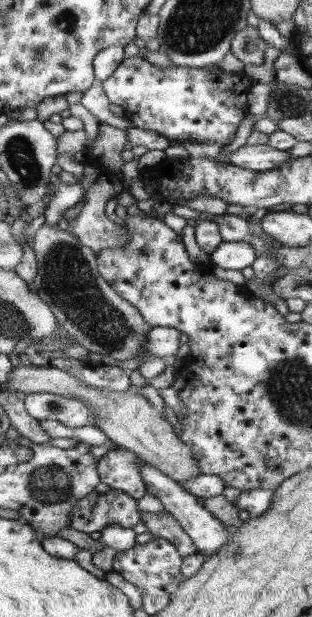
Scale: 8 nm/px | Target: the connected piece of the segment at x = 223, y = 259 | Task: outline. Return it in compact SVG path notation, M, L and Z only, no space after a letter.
M244 241L223 242L210 254L211 263L223 269L241 271L256 260L256 253L251 244Z

